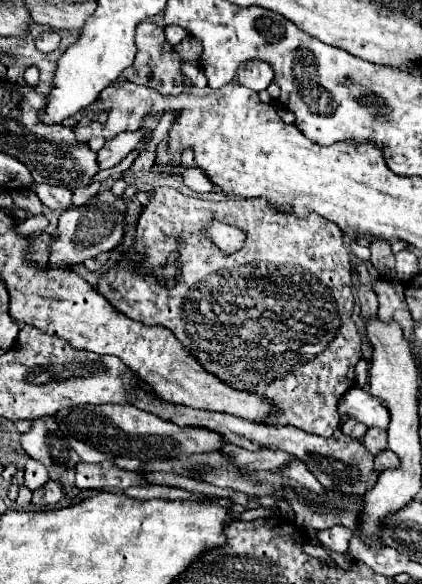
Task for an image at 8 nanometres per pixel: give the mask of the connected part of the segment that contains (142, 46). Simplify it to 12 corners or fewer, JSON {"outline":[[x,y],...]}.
{"outline":[[137,27],[137,57],[119,81],[153,87],[183,91],[181,59],[163,53],[163,27]]}

